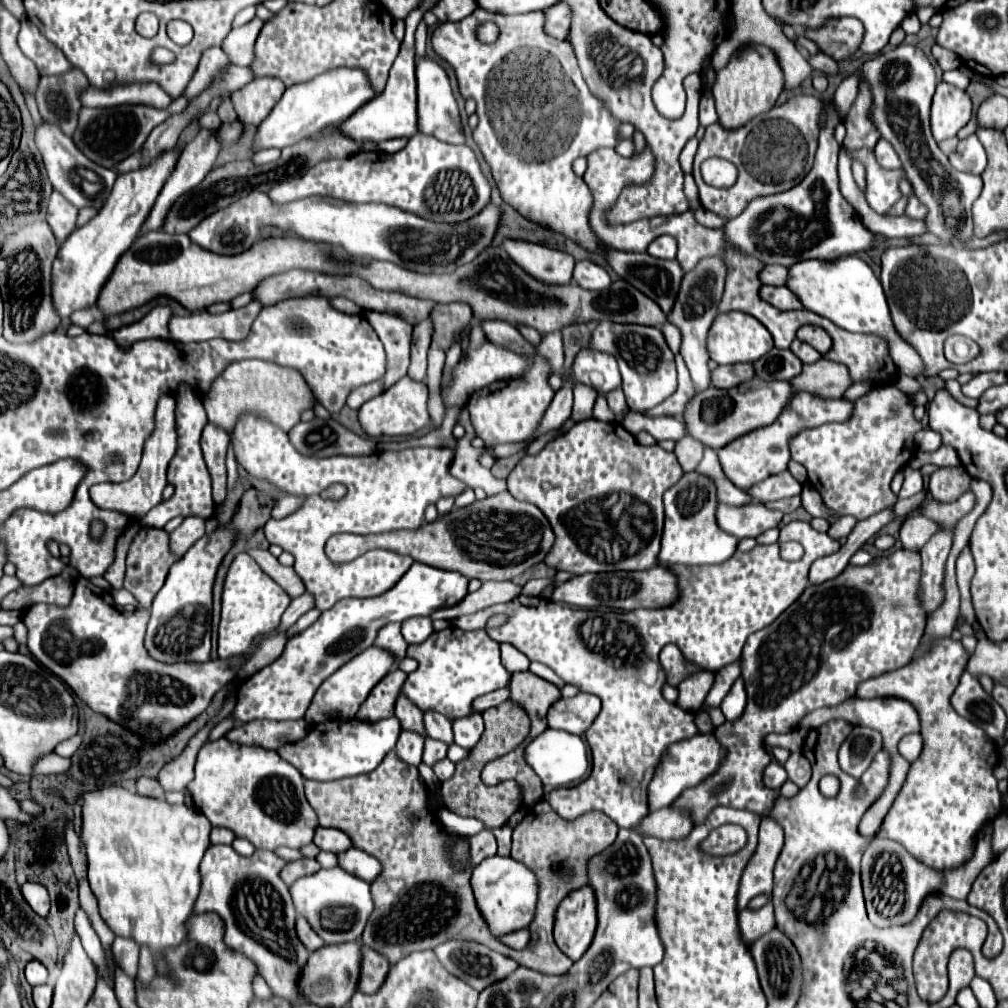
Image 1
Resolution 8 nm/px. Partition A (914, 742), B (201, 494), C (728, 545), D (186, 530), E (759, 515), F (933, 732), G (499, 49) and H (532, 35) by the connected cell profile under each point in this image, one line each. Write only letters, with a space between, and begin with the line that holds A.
A
B
C
D
E
F
G H

